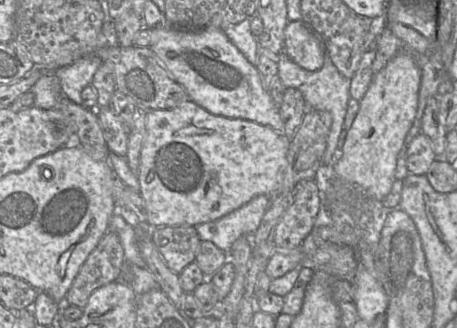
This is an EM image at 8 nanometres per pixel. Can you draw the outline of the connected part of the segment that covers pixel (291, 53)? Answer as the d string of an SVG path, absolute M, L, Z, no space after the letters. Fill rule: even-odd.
M302 19L288 22L284 31L283 52L294 63L308 71L317 71L324 64L324 44Z

